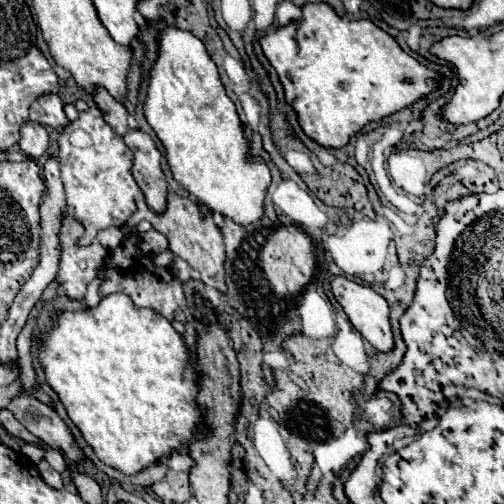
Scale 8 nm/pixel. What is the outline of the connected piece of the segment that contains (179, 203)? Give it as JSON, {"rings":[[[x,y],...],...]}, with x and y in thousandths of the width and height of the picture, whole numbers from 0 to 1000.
{"rings":[[[333,383],[333,407],[329,407],[329,419],[321,427],[310,427],[290,403],[274,403],[274,419],[246,442],[246,450],[270,450],[282,435],[298,438],[310,458],[329,466],[329,474],[337,482],[337,498],[349,510],[373,518],[381,526],[381,534],[393,542],[393,550],[405,565],[421,565],[437,581],[448,581],[448,562],[444,562],[444,514],[448,514],[444,478],[440,478],[437,454],[421,438],[421,427],[405,431],[397,423],[389,399],[381,399],[373,391],[357,391],[349,383]]]}

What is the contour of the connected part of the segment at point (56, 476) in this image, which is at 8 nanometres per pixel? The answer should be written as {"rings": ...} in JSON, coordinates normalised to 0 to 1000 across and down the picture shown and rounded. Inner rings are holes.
{"rings":[[[87,911],[75,919],[75,938],[79,938],[79,946],[83,946],[99,966],[107,966],[107,970],[127,970],[127,958],[123,958],[119,938],[107,935]]]}

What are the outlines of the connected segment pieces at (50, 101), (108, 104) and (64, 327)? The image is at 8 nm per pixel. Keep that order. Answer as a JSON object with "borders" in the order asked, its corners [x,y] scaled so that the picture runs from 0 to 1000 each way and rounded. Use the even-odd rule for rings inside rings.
{"borders":[[[[83,188],[71,196],[71,204],[60,212],[60,240],[81,248],[99,248],[115,260],[139,248],[135,232],[127,228],[127,208],[115,188]]],[[[202,173],[190,177],[187,200],[190,200],[190,208],[198,212],[198,220],[206,224],[206,240],[210,240],[234,268],[250,268],[250,260],[254,260],[258,252],[254,252],[254,240],[250,240],[254,220],[246,216],[246,208],[242,208],[242,204],[230,204],[226,192],[222,192],[210,177],[202,177]]],[[[222,581],[187,613],[119,621],[111,641],[111,653],[87,665],[79,720],[91,736],[91,756],[115,780],[135,827],[163,855],[198,915],[250,942],[266,942],[317,907],[357,895],[365,879],[385,871],[385,851],[409,851],[405,815],[389,800],[393,748],[377,724],[377,700],[361,665],[333,633],[302,613],[270,613],[246,581]]]]}

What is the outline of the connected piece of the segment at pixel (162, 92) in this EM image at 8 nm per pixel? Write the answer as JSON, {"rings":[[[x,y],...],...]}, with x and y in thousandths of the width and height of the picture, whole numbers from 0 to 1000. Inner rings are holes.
{"rings":[[[333,54],[313,69],[313,93],[317,105],[313,105],[313,121],[298,141],[286,228],[298,252],[310,260],[321,288],[329,292],[329,315],[345,355],[389,391],[405,427],[437,423],[444,431],[456,431],[464,442],[480,450],[520,435],[524,427],[520,407],[524,407],[528,375],[536,367],[536,339],[516,312],[488,312],[496,300],[496,284],[484,272],[484,256],[472,236],[468,212],[440,173],[433,137],[417,117],[417,109],[409,105],[405,85],[373,62]]]}

